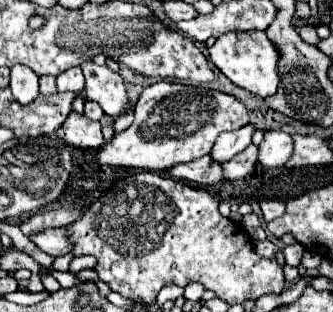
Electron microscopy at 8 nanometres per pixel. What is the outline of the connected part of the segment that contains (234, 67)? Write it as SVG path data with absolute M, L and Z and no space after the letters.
M246 31L246 33L226 33L222 37L216 39L216 43L208 49L210 53L210 61L238 87L260 95L260 97L268 97L274 95L274 91L278 89L278 59L280 59L280 51L274 47L274 43L270 43L266 31Z

